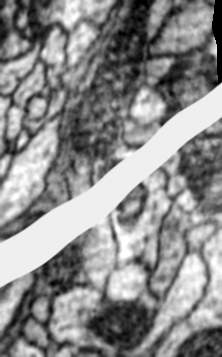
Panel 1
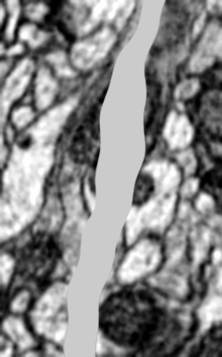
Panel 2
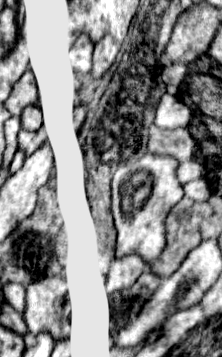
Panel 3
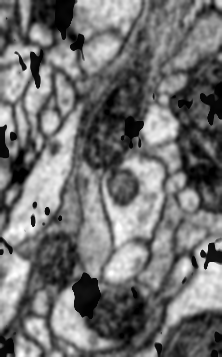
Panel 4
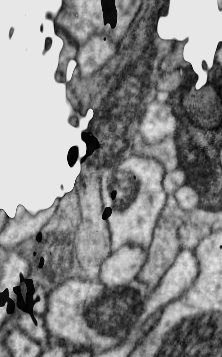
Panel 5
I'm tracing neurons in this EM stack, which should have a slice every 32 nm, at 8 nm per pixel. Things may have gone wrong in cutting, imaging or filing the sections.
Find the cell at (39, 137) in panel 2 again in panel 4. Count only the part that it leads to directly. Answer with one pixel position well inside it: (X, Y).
(42, 191)

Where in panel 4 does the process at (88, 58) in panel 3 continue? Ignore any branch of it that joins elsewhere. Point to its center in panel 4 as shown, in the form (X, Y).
(64, 55)

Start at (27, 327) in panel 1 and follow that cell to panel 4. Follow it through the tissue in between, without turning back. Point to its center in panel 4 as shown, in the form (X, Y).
(35, 327)

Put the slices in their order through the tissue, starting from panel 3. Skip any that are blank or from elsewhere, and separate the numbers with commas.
3, 1, 5, 4, 2

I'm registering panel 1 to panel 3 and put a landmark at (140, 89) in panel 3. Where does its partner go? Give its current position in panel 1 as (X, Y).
(117, 76)

